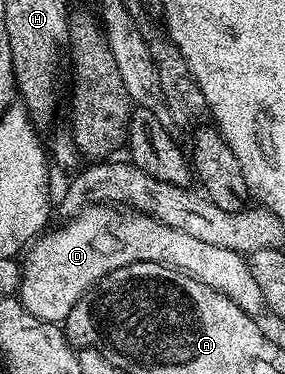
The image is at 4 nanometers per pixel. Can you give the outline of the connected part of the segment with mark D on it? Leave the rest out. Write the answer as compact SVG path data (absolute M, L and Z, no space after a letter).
M90 205L61 223L63 225L59 229L51 228L34 238L32 244L25 250L26 262L23 260L20 265L22 282L18 285L17 296L25 309L32 315L36 315L36 319L55 323L65 322L72 307L76 307L78 300L100 279L104 279L104 275L120 267L128 267L128 263L137 261L170 265L173 269L179 269L180 272L195 277L200 283L220 291L249 317L258 319L263 316L266 308L264 295L260 295L260 287L256 279L252 279L249 260L241 253L228 251L228 247L212 247L212 243L203 243L193 235L176 231L176 227L168 227L155 217L147 217L145 213L127 211L125 208L112 205Z

